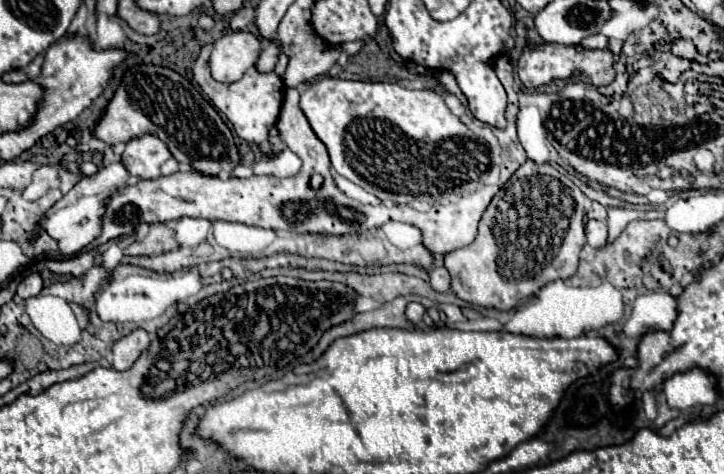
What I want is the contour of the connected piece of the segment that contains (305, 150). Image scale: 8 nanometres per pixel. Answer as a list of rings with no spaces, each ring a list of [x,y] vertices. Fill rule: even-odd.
[[[286,89],[286,99],[284,99],[284,105],[282,105],[282,111],[280,111],[280,119],[276,123],[276,127],[280,131],[280,139],[290,147],[290,151],[294,151],[302,159],[302,169],[300,169],[298,175],[294,175],[290,179],[278,179],[278,177],[270,177],[270,175],[254,175],[254,177],[248,177],[248,179],[232,177],[228,181],[222,181],[220,177],[206,177],[206,175],[200,175],[196,171],[190,171],[190,173],[174,173],[174,175],[168,175],[168,177],[138,181],[136,185],[130,185],[130,187],[124,187],[122,191],[114,191],[112,193],[112,197],[106,203],[106,213],[102,215],[102,233],[100,233],[100,237],[96,237],[82,251],[90,251],[96,245],[102,245],[102,243],[106,243],[110,239],[118,239],[118,237],[124,237],[124,235],[132,233],[132,227],[136,227],[138,221],[142,221],[142,223],[164,223],[164,221],[174,221],[174,219],[178,219],[182,215],[192,215],[192,217],[208,219],[208,221],[234,221],[234,223],[254,225],[254,227],[262,227],[262,229],[282,229],[282,231],[298,231],[298,233],[304,233],[304,231],[310,231],[310,233],[336,233],[336,235],[344,235],[344,233],[352,233],[352,231],[370,231],[370,229],[378,229],[380,225],[384,225],[388,221],[396,221],[418,227],[422,231],[424,247],[428,251],[432,251],[434,255],[446,255],[446,253],[458,249],[460,247],[460,235],[464,231],[474,231],[474,225],[478,229],[478,221],[480,221],[484,209],[488,207],[490,199],[496,195],[496,191],[502,185],[486,187],[482,191],[474,191],[470,197],[464,197],[464,199],[460,199],[460,195],[456,195],[452,199],[448,199],[444,195],[442,199],[438,199],[434,195],[416,196],[411,193],[391,193],[387,200],[382,200],[373,193],[362,189],[359,185],[352,183],[350,179],[342,177],[331,166],[335,184],[339,188],[336,189],[332,179],[330,179],[330,165],[328,165],[328,155],[326,155],[328,151],[326,151],[324,143],[320,143],[320,139],[316,139],[316,135],[312,135],[312,127],[310,127],[306,115],[298,107],[298,97],[300,95],[298,95],[296,89]],[[316,173],[320,173],[324,177],[322,189],[318,189],[318,191],[314,191],[310,187],[310,179]]]

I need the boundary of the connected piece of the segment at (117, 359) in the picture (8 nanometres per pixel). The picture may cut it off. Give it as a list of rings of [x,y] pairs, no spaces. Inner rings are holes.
[[[136,329],[136,331],[128,333],[126,337],[118,339],[112,347],[112,353],[114,353],[112,367],[116,371],[130,369],[134,365],[134,361],[140,357],[140,353],[148,349],[148,345],[150,345],[150,339],[144,329]]]

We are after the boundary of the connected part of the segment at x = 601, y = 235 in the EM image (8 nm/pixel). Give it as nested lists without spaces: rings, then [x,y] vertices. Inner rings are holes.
[[[588,221],[586,223],[586,241],[590,247],[604,247],[608,237],[608,229],[604,221]]]

